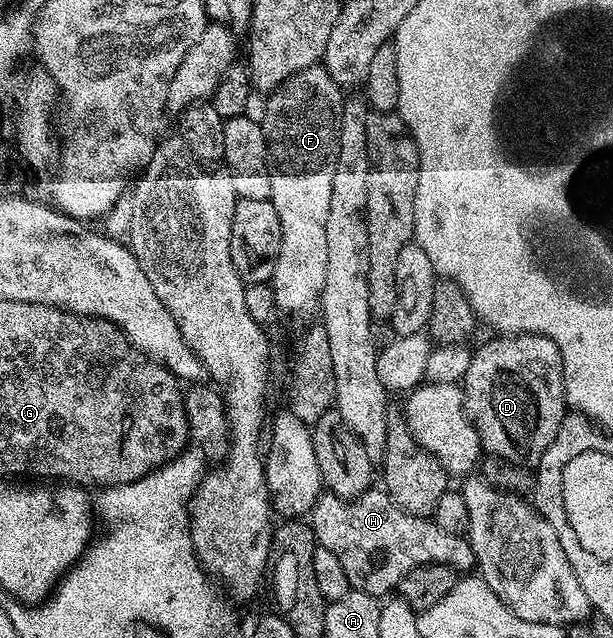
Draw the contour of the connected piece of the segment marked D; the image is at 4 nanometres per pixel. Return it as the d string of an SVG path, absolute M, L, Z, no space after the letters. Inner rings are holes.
M539 333L494 335L491 341L484 342L478 350L475 348L471 352L468 371L460 384L466 413L480 435L483 450L489 456L499 457L508 463L537 466L544 451L548 451L552 439L556 439L556 431L560 431L560 423L568 412L562 378L562 356L556 343Z

